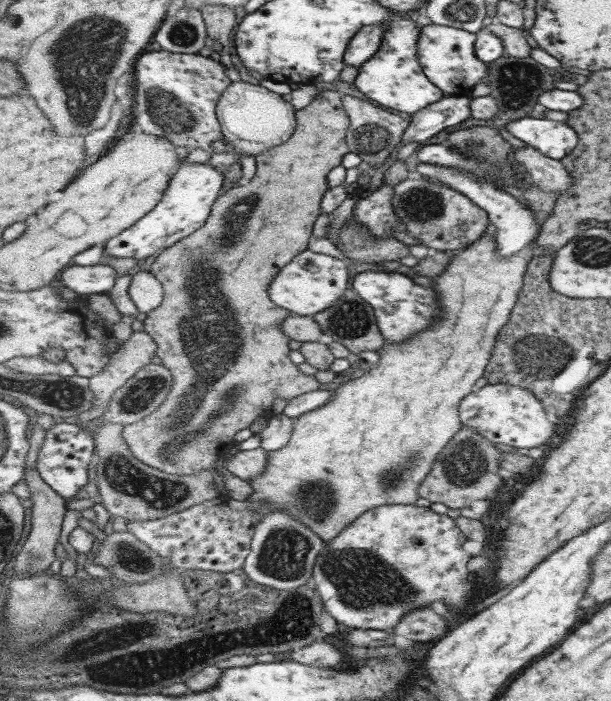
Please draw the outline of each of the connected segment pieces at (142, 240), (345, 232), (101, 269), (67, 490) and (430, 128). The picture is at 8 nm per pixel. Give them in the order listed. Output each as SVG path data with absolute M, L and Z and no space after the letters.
M210 160L203 164L185 162L179 165L173 175L170 187L165 191L162 201L135 226L124 230L106 243L104 254L107 257L136 258L140 261L154 260L165 249L199 231L208 222L215 200L219 199L217 192L223 190L223 182L225 182L221 169L213 167Z
M353 212L346 218L340 228L340 243L337 244L351 260L361 262L385 262L386 260L399 261L409 256L409 245L394 237L377 240L376 236L353 216Z
M73 264L61 274L65 286L79 295L106 294L115 286L117 277L116 269L107 264L93 266Z
M67 420L54 424L46 432L45 446L41 447L37 469L41 478L66 502L75 502L73 497L89 484L89 466L94 458L96 445L97 440L89 430L69 424Z
M450 95L439 102L430 104L422 111L411 116L407 131L404 132L403 144L429 140L439 134L444 128L461 124L463 120L472 117L471 97Z

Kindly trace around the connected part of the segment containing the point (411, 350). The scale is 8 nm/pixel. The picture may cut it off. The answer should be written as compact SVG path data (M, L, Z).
M489 228L487 234L483 235L477 242L459 250L448 264L449 268L445 274L435 278L435 286L439 296L438 304L441 304L441 322L435 324L433 328L427 328L425 332L421 332L421 336L413 336L413 340L406 340L404 343L386 343L381 350L377 351L380 356L379 363L372 366L368 372L360 374L360 376L349 379L346 383L334 390L333 398L329 404L325 404L323 408L306 412L295 419L295 428L291 440L279 450L268 451L268 463L264 473L250 480L250 486L253 489L247 502L251 506L251 510L255 513L257 523L264 518L266 514L276 509L287 509L297 520L303 524L307 524L324 540L335 539L341 534L355 519L359 519L365 512L375 508L389 504L411 504L414 505L420 498L420 486L427 478L427 475L433 470L435 460L439 458L439 454L448 447L448 442L463 429L461 421L460 408L464 400L467 399L476 390L475 384L479 378L484 378L487 368L491 365L494 348L496 347L497 337L503 330L504 326L509 322L512 312L516 308L518 299L520 298L521 289L524 287L524 280L528 271L529 263L534 258L534 252L538 243L527 245L519 252L508 257L502 257L498 252L498 236L497 230Z

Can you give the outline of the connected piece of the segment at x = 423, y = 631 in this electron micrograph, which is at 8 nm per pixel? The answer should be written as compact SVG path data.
M429 606L409 611L393 629L397 636L403 636L412 642L425 643L445 638L447 624L445 620Z

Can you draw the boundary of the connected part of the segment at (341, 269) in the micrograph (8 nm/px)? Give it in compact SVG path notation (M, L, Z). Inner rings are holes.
M306 250L297 255L279 275L273 279L269 294L277 306L301 316L314 316L331 308L341 297L349 293L349 268L343 260Z

